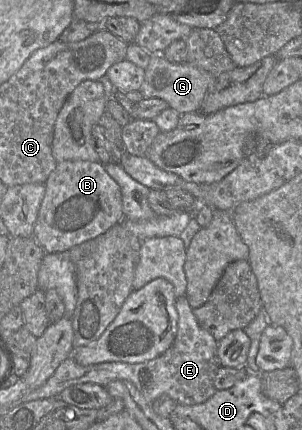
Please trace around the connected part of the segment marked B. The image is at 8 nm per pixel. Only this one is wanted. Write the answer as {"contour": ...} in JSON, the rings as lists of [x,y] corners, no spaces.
{"contour":[[[66,160],[58,162],[45,182],[45,194],[35,222],[33,237],[45,253],[61,253],[105,233],[124,218],[119,185],[100,161]]]}

